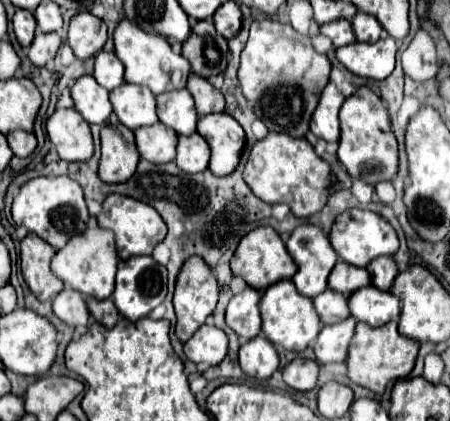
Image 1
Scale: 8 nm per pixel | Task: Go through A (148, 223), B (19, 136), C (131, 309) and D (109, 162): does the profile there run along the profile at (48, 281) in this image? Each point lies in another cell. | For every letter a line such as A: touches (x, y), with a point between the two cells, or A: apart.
A: apart
B: apart
C: apart
D: apart

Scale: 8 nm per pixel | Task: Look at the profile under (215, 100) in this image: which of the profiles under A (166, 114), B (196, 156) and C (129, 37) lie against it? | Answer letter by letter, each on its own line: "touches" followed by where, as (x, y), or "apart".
A: touches (193, 101)
B: apart
C: touches (187, 79)

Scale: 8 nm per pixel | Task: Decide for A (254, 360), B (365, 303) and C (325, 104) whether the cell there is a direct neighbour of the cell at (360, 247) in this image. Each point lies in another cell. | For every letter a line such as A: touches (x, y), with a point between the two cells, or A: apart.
A: apart
B: apart
C: apart

